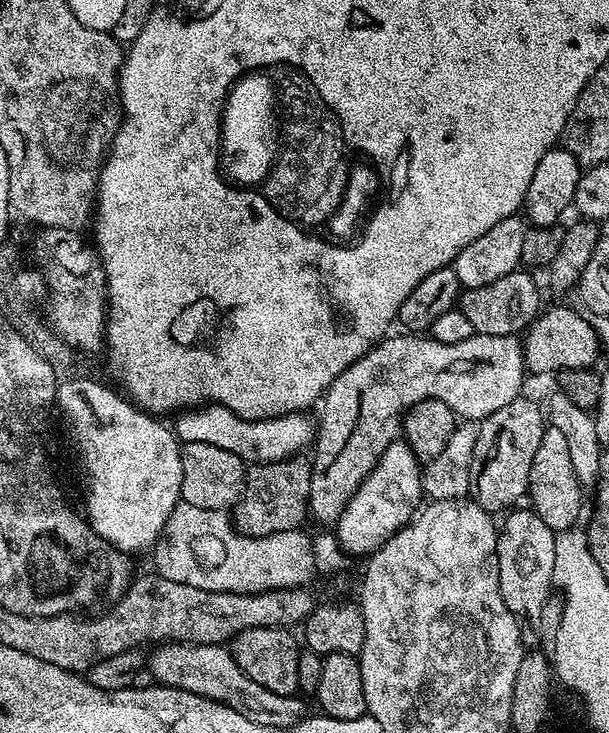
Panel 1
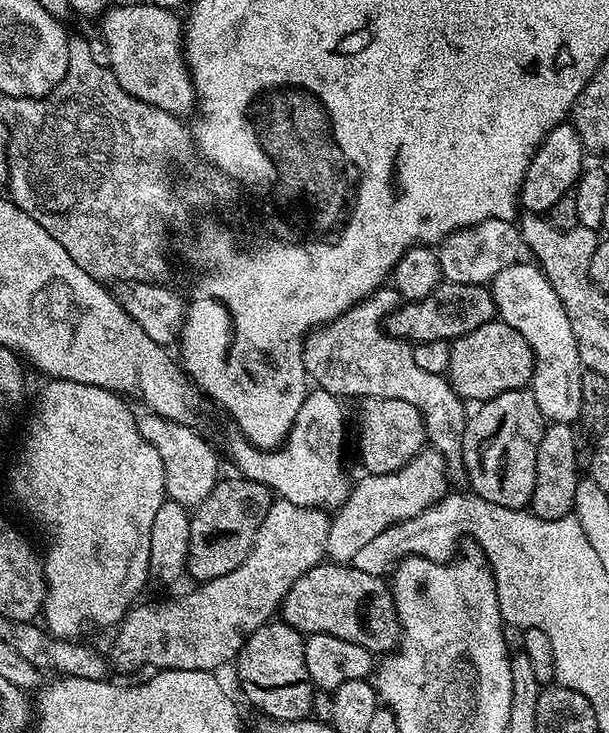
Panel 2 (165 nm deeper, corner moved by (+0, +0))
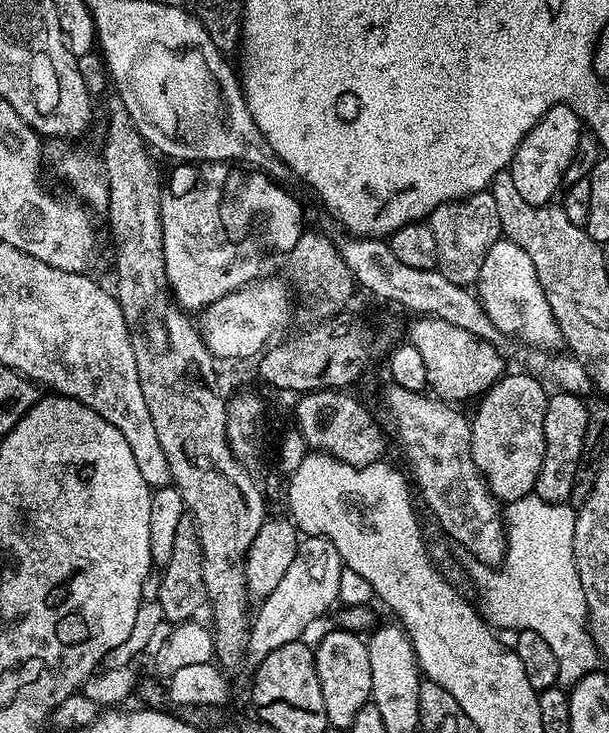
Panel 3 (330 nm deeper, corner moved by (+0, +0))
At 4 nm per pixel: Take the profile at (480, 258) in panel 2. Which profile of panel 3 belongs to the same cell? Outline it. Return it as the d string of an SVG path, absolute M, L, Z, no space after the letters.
M491 191L475 192L473 196L466 196L452 200L448 204L438 206L426 218L430 230L434 230L434 242L438 242L438 269L456 284L472 286L477 283L482 262L486 259L487 251L496 240L501 239L502 233L498 222L498 205L494 203Z

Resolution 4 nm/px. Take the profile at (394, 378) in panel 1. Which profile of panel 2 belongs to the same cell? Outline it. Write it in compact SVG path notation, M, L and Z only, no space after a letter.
M273 499L262 526L258 526L254 546L250 554L246 554L242 566L230 570L230 574L222 574L222 578L197 583L190 590L190 594L185 596L173 595L172 600L160 600L157 604L137 603L129 608L118 625L120 633L112 644L111 667L116 672L136 672L149 664L152 670L181 668L216 672L223 664L231 665L240 655L248 636L277 615L290 586L294 586L294 582L298 582L298 578L302 578L306 570L325 559L328 551L326 538L329 521L330 516L325 509L303 508L289 500Z

